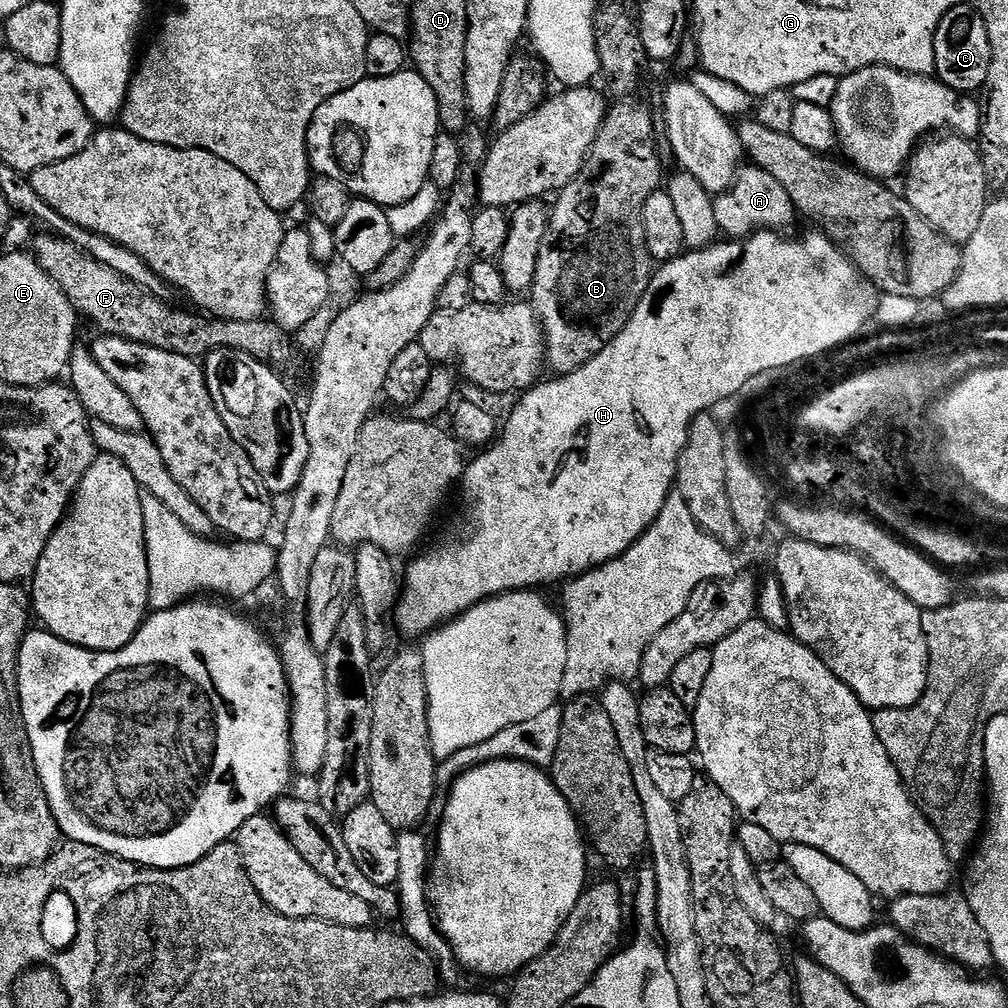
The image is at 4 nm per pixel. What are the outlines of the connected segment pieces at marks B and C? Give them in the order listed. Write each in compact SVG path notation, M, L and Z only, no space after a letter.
M620 98L615 101L617 104L613 103L609 107L604 116L604 122L598 130L598 138L593 142L592 148L587 154L584 169L565 188L560 189L555 197L555 200L557 199L556 205L551 205L548 225L544 228L544 237L538 250L536 273L530 289L530 295L532 295L530 303L540 320L541 328L544 330L547 367L553 368L553 373L556 376L569 376L574 370L586 366L586 362L590 362L590 358L597 356L624 329L626 322L630 322L638 302L642 302L642 294L646 294L646 290L652 281L654 261L646 246L646 230L642 230L642 209L646 207L646 198L650 198L650 194L661 191L666 171L664 172L663 166L660 165L660 156L656 153L656 128L652 125L652 116L642 105L635 104L634 101L635 99L632 98Z
M962 2L951 8L942 22L938 22L938 30L934 34L935 79L955 92L979 93L986 82L986 73L990 70L991 53L990 38L986 22L982 22L982 14L978 14L971 3Z

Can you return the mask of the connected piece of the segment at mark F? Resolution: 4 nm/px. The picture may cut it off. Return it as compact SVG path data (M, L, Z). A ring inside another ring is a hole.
M43 235L33 242L31 248L38 266L60 287L62 294L66 294L75 312L83 319L85 316L97 328L97 333L149 344L158 350L182 354L194 361L210 355L214 350L233 348L236 352L250 354L255 360L280 370L283 364L290 363L296 356L293 337L267 319L217 320L194 310L190 313L171 308L165 299L139 288L108 266L102 266L102 262L90 258L81 248L61 236Z

